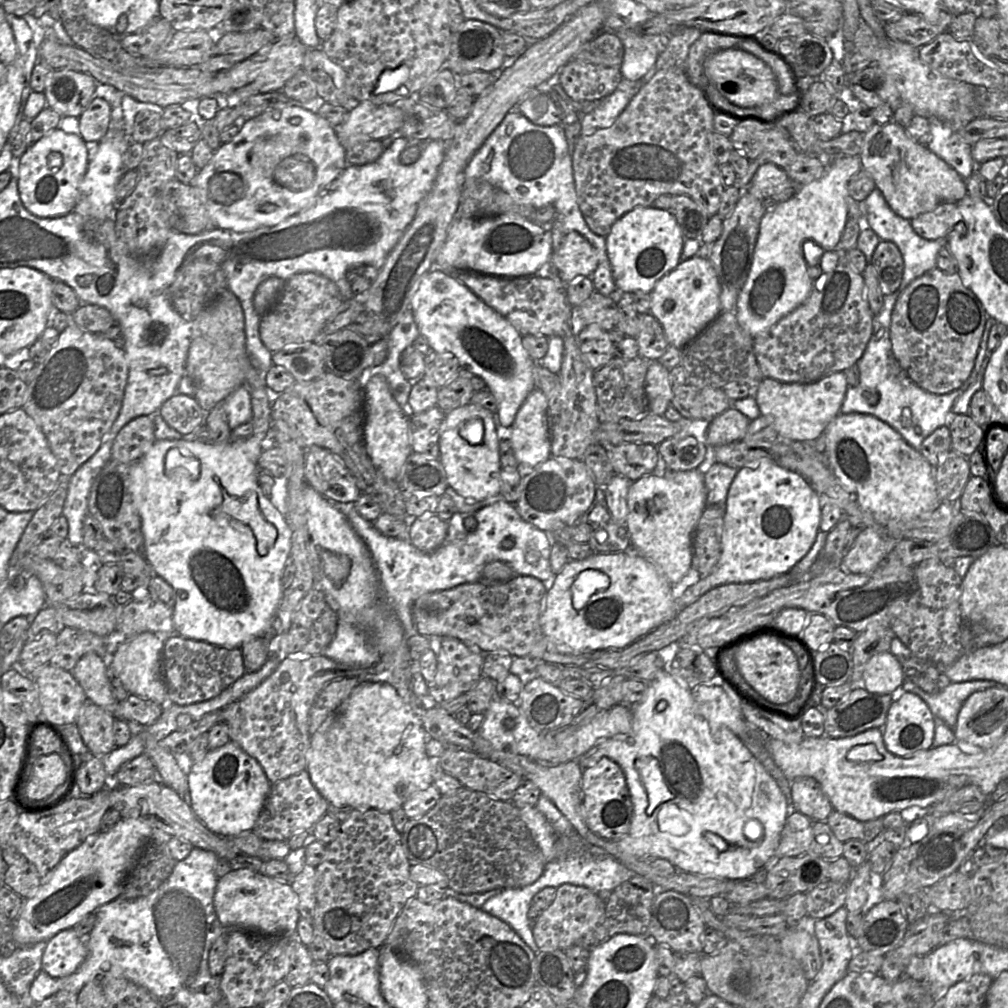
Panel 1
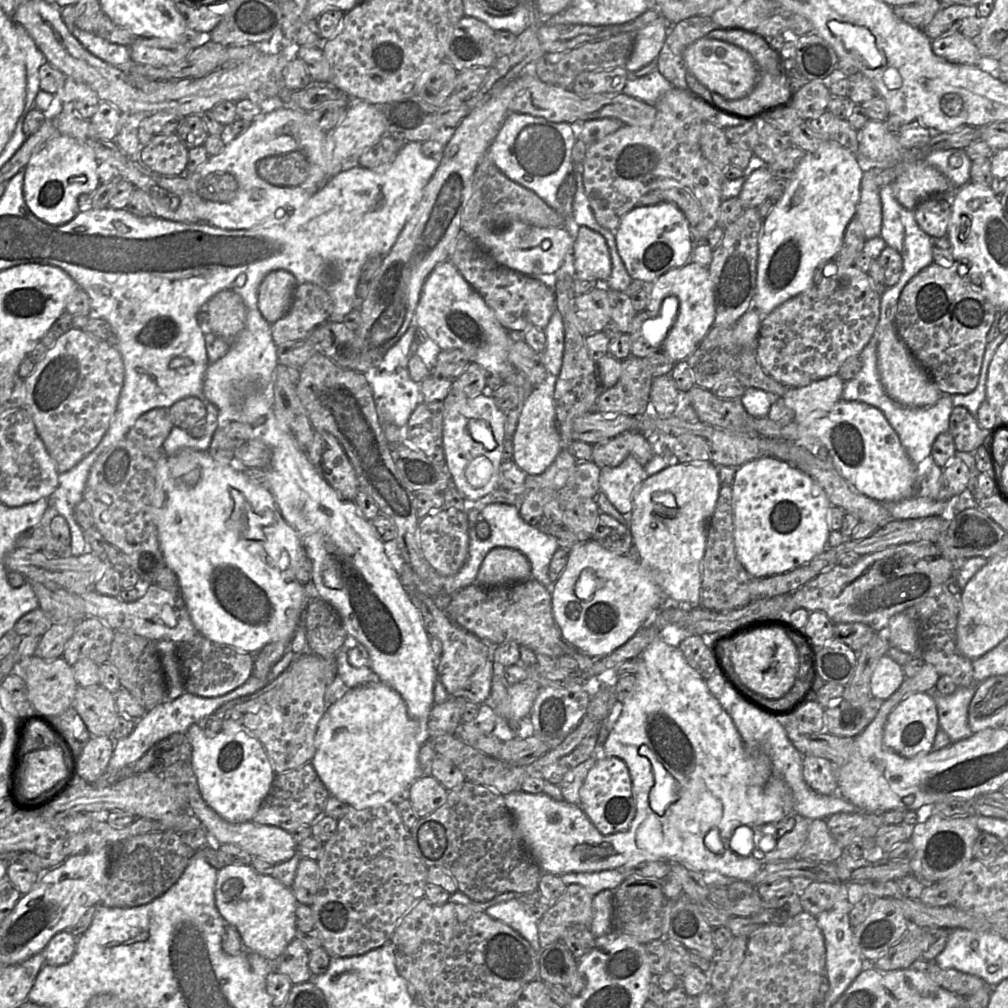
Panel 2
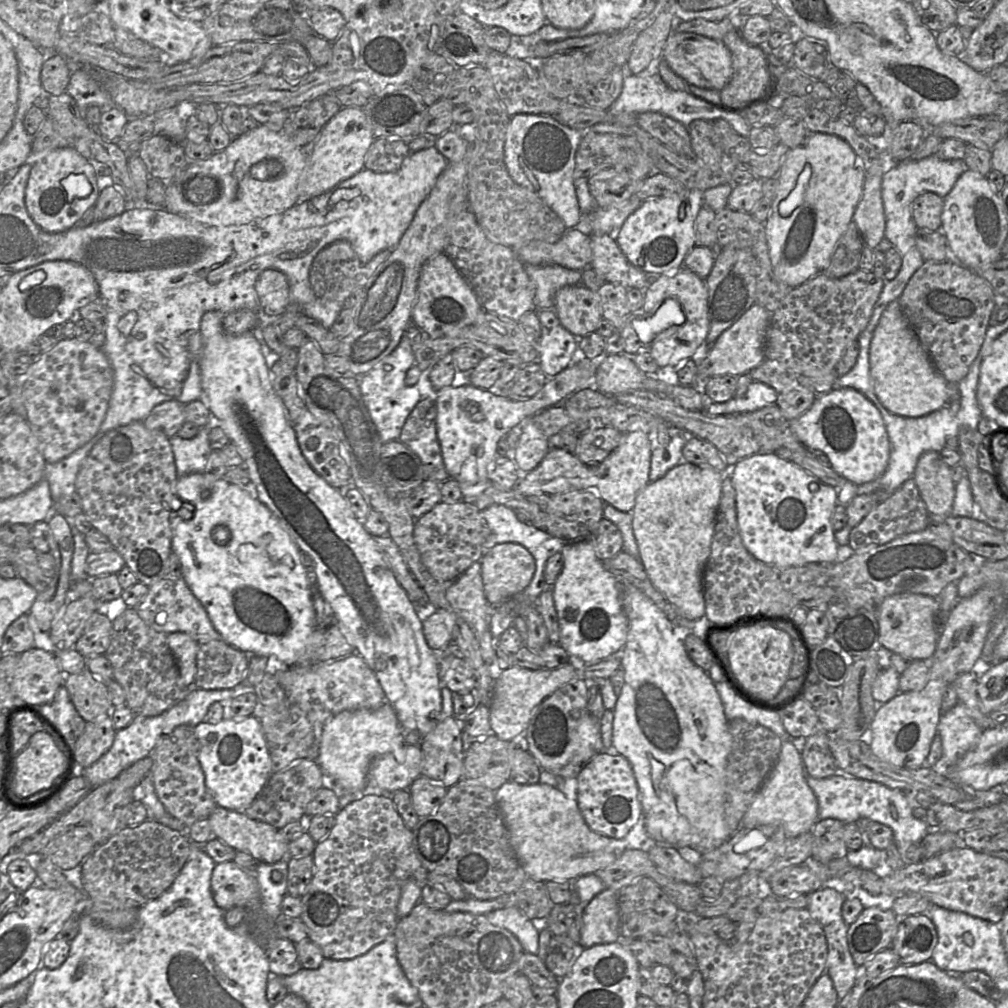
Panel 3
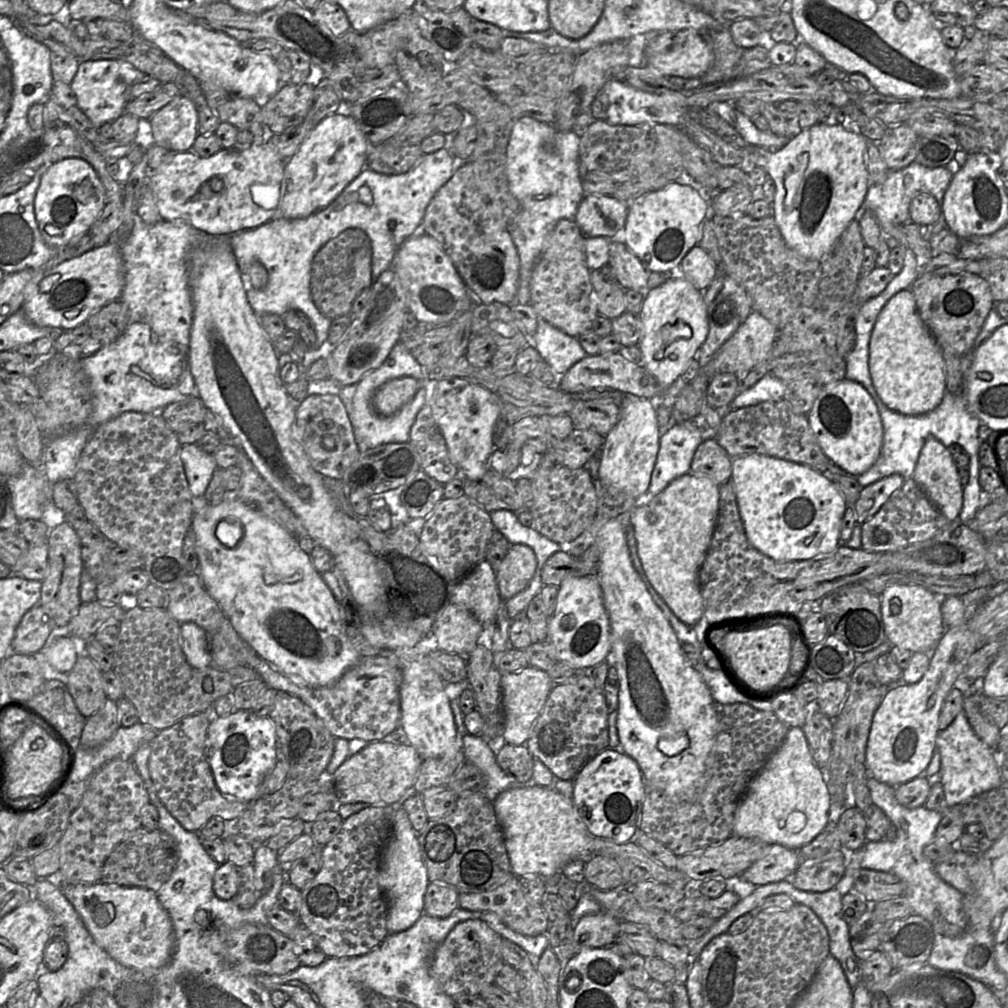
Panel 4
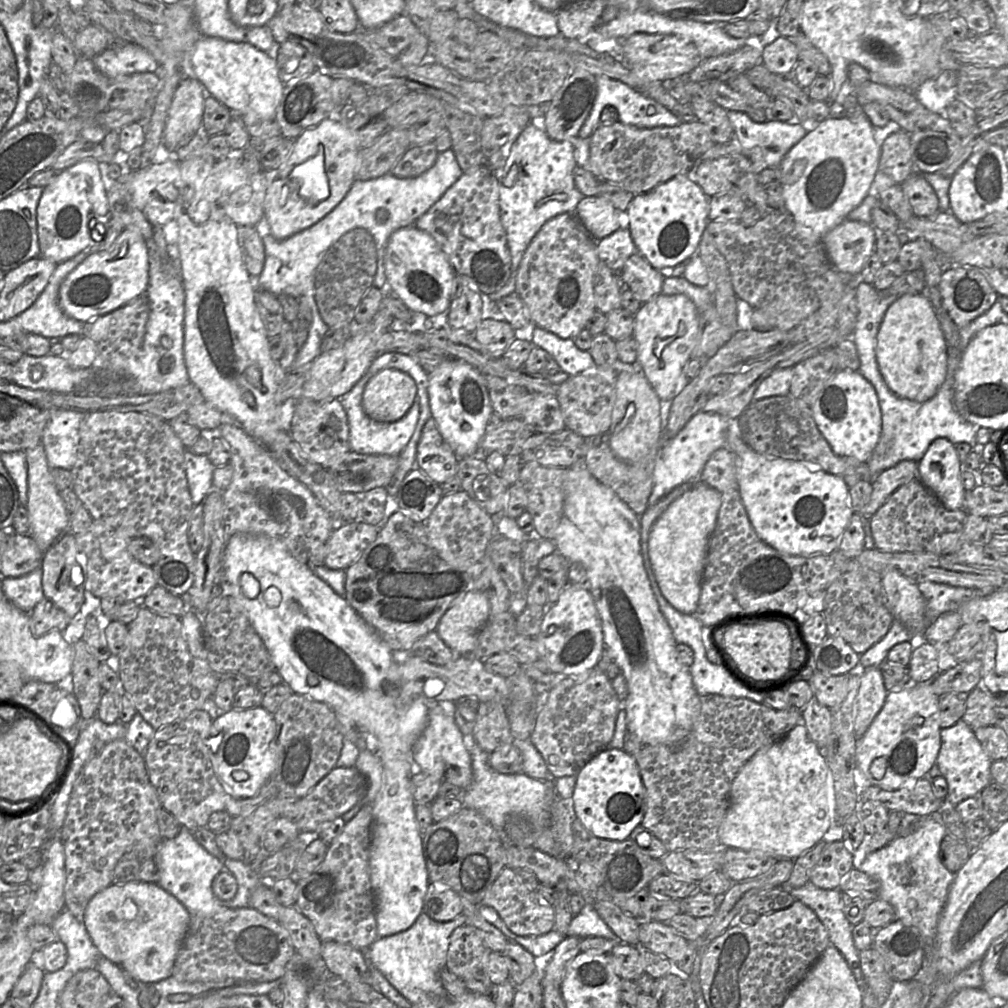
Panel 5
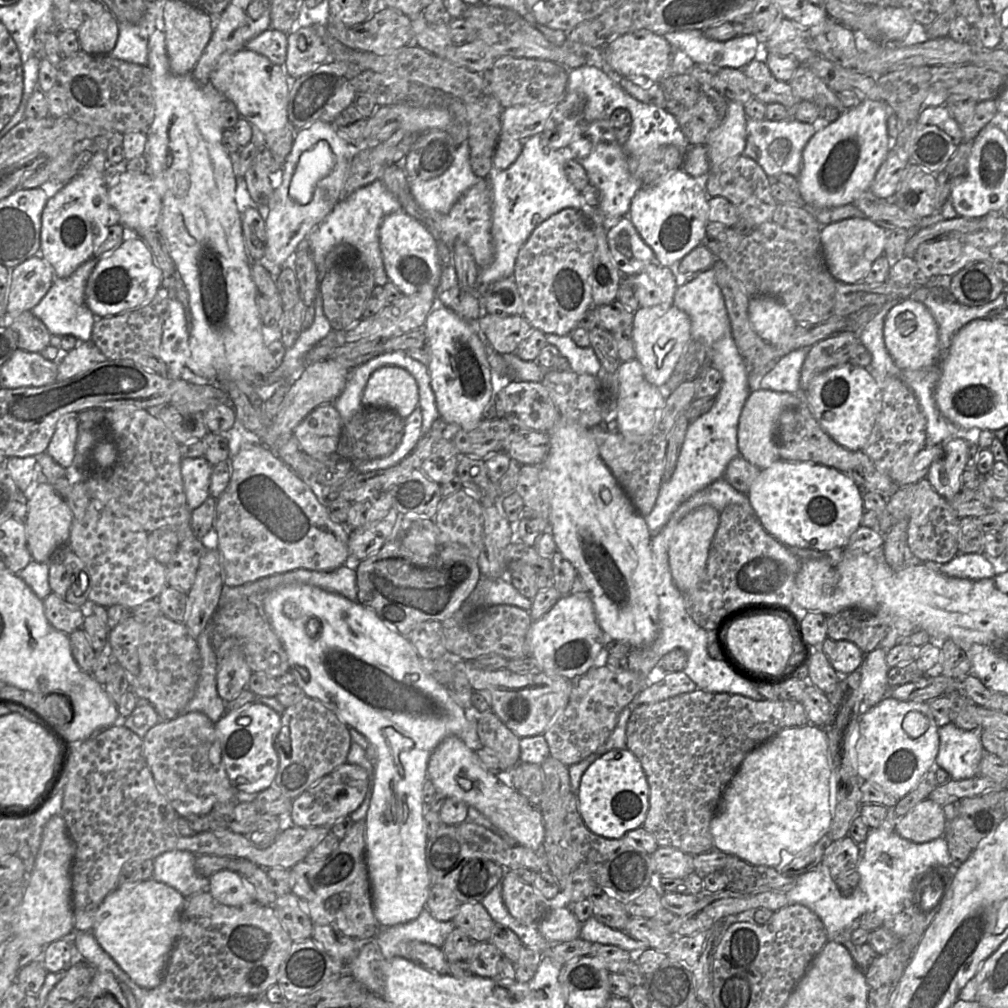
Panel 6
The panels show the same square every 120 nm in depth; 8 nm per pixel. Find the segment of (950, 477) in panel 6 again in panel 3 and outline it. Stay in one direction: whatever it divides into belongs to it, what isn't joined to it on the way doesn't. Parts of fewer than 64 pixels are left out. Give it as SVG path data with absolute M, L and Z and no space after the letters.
M927 451L920 456L913 479L933 519L945 519L951 515L956 483L952 479L951 467L944 462L939 452Z

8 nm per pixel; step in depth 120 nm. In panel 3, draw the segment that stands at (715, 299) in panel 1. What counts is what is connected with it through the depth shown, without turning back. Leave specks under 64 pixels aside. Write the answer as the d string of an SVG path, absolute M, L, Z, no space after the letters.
M684 266L671 274L659 275L645 291L643 312L652 316L668 298L679 302L685 315L685 322L661 331L651 342L650 353L660 368L666 366L676 368L689 359L698 358L705 348L709 332L708 289L705 280Z

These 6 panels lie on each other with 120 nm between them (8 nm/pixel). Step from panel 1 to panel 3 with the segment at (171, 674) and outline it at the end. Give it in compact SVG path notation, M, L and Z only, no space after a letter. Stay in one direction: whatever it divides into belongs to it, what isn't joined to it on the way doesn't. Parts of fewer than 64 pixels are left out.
M223 640L200 644L194 684L203 690L231 689L246 678L250 657Z

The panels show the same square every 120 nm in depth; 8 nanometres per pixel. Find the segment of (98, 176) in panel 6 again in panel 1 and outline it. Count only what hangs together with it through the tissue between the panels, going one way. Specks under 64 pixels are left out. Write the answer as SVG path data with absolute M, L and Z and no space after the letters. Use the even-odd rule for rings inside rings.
M59 128L29 145L21 156L19 165L18 190L23 205L39 217L58 217L70 213L79 202L80 186L89 161L89 149L82 136ZM52 152L59 152L63 156L62 166L58 169L49 165L49 155Z

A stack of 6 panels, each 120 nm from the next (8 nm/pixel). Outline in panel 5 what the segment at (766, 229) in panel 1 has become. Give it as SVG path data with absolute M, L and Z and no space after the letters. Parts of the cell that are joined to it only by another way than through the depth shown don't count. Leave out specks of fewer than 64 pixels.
M865 115L854 118L826 118L796 143L778 166L785 206L795 222L823 237L842 223L846 216L873 191L873 181L879 170L881 146L874 139L874 127Z

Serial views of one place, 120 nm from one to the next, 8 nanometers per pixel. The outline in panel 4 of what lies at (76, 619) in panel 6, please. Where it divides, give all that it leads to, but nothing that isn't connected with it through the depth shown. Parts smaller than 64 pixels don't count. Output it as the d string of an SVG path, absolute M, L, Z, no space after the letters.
M35 605L24 614L17 626L11 651L23 655L38 654L55 627L55 621L40 605Z

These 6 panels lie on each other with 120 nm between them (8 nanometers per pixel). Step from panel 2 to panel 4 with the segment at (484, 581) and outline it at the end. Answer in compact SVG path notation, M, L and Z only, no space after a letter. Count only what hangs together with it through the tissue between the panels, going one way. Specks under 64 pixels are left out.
M511 544L496 570L497 586L503 601L512 598L529 584L537 567L537 558L531 547Z

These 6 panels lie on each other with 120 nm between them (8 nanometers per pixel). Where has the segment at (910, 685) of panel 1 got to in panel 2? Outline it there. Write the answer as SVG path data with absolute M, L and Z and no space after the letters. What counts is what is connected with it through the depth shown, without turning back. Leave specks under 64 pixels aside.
M977 683L957 687L949 695L941 695L934 690L929 692L936 704L939 728L948 734L951 742L966 739L973 734L968 725L968 707Z

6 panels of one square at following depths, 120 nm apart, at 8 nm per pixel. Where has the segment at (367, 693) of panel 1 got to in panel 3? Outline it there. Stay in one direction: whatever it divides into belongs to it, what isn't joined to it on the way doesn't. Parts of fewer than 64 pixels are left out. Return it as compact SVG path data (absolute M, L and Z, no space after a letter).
M389 702L376 710L346 710L336 714L324 724L319 747L317 762L325 774L324 787L332 789L338 798L342 794L361 793L373 758L404 746L402 726Z

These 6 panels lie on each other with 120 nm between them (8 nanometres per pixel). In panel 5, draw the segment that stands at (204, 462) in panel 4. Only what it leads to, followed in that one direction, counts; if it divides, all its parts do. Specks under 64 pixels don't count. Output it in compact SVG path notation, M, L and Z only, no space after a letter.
M185 450L184 470L188 490L194 505L203 503L213 489L214 469L215 466L210 462L208 456Z

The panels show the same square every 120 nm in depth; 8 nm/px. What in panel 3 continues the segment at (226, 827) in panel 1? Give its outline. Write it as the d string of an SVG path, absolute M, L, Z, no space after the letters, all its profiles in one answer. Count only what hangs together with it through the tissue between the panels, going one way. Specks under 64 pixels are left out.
M252 714L247 718L223 719L217 724L201 722L194 729L199 743L198 759L209 794L217 806L244 813L272 775L272 761L260 721Z

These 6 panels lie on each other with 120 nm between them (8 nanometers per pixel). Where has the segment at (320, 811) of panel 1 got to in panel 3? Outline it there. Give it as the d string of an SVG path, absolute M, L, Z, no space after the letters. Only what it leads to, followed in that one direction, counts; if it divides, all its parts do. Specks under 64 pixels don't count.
M309 759L296 761L288 768L271 775L262 792L244 814L250 819L272 825L277 830L283 829L306 815L307 805L323 787L322 770L317 762Z

